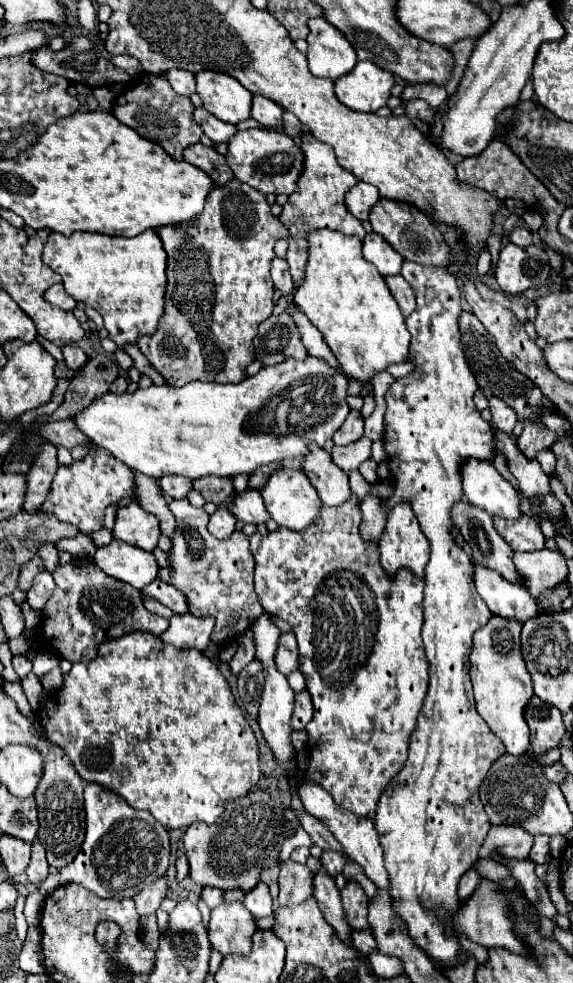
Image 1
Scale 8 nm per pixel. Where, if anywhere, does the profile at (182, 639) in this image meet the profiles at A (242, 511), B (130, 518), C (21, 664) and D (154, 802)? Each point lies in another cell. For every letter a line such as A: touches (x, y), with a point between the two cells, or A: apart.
A: apart
B: apart
C: apart
D: touches (178, 648)

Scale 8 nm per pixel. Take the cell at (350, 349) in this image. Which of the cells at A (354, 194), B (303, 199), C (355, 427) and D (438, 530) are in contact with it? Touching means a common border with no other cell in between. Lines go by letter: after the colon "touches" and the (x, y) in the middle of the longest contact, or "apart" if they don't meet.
A: apart
B: touches (307, 246)
C: apart
D: touches (410, 337)

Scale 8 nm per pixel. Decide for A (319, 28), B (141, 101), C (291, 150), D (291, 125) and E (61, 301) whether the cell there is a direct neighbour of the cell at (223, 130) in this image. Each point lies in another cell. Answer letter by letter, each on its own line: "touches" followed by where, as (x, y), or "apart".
A: apart
B: touches (196, 122)
C: touches (232, 136)
D: apart
E: apart

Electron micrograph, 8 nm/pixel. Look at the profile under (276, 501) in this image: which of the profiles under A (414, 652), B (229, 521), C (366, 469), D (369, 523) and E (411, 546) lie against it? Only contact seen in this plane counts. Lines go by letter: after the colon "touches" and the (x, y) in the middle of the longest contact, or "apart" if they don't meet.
A: touches (303, 528)
B: apart
C: apart
D: apart
E: apart

